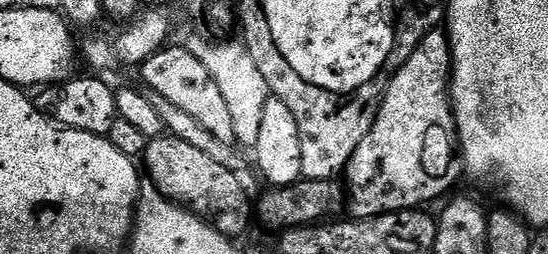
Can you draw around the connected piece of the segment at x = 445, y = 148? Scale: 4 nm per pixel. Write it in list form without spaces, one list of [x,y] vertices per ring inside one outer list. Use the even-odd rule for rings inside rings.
[[[444,30],[429,31],[415,53],[391,77],[375,121],[343,170],[349,186],[350,216],[370,219],[392,211],[429,205],[453,183],[453,155],[458,154],[457,122],[451,102],[453,51]]]

